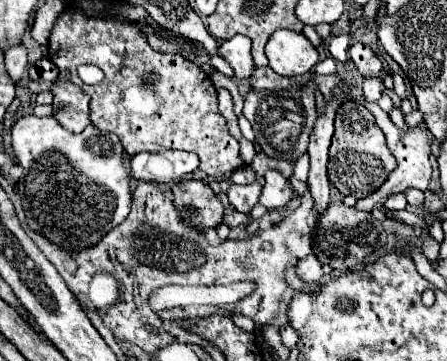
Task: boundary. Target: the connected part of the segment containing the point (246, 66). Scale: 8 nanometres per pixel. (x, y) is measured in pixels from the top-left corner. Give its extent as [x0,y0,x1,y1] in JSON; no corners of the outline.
[221,35,255,79]

